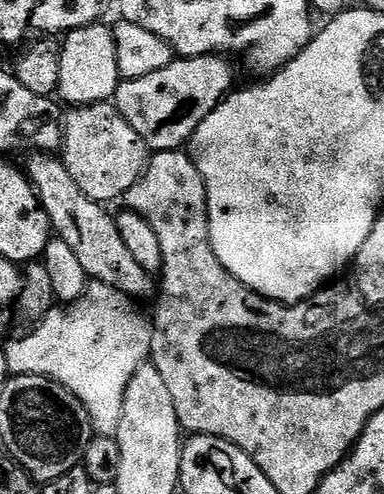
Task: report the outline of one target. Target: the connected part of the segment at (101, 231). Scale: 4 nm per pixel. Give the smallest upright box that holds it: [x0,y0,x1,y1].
[24,153,154,301]

